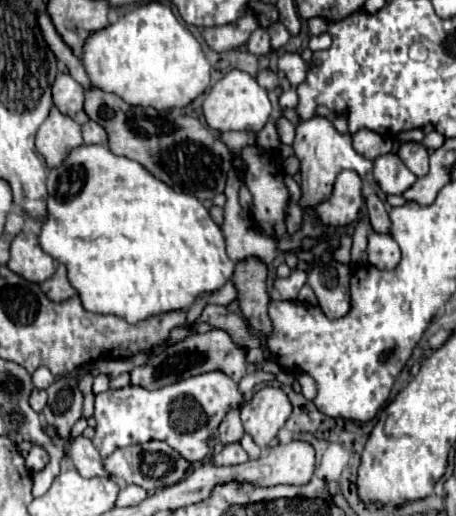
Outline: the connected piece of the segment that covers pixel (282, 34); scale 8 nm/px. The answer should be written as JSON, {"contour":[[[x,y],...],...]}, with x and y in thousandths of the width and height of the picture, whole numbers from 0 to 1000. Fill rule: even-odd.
{"contour":[[[614,41],[594,47],[588,54],[588,62],[594,72],[594,89],[601,97],[618,93],[629,83],[632,72],[638,70]]]}

